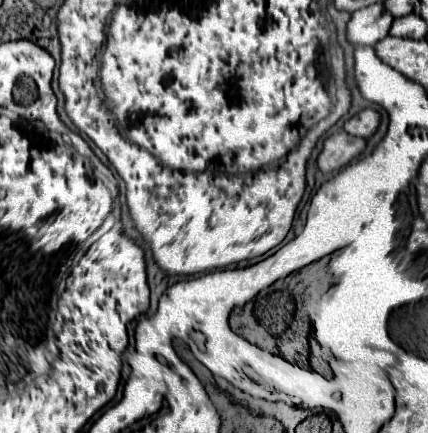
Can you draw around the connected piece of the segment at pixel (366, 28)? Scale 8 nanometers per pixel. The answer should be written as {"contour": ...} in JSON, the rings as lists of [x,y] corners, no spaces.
{"contour":[[[384,4],[366,6],[350,14],[346,24],[346,38],[354,46],[374,46],[378,40],[388,36],[394,18],[384,10]]]}

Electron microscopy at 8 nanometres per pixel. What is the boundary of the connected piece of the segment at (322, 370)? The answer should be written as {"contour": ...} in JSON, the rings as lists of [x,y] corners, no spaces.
{"contour":[[[310,344],[310,366],[314,372],[322,374],[324,378],[332,378],[332,370],[326,362],[326,356],[324,356],[324,350],[320,344]]]}

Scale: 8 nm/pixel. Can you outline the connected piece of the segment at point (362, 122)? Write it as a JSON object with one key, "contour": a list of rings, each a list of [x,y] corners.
{"contour":[[[362,110],[350,120],[344,122],[344,132],[350,136],[360,136],[360,138],[370,138],[380,124],[380,114],[376,110]]]}

